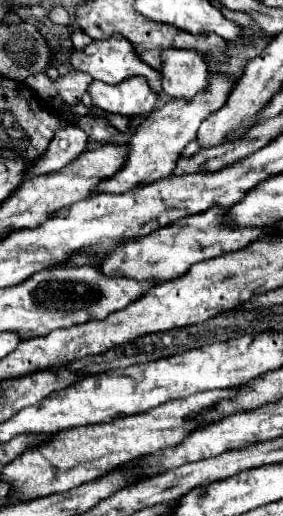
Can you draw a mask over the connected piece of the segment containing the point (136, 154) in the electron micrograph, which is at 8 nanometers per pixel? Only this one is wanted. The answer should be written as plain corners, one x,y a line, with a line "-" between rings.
212,74
212,86
208,86
208,94
196,94
196,98
184,102
184,100
170,100
162,108
150,112
148,118
144,118
138,126
136,132
130,134
126,140
128,154
124,158
122,168
110,176
98,182
96,192
124,192
124,190
134,190
140,186
146,186
148,182
156,182
160,178
166,178
172,174
176,160
180,158
182,148
196,138
198,126
220,106
224,106
230,90
234,88
234,82
228,76
222,74

